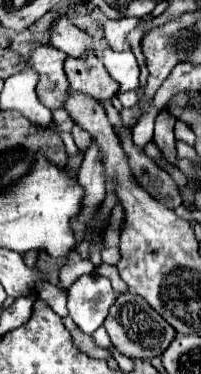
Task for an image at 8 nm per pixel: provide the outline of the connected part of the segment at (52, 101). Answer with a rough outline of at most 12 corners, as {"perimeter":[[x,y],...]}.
{"perimeter":[[40,44],[28,58],[38,72],[38,100],[62,108],[68,80],[66,54]]}

